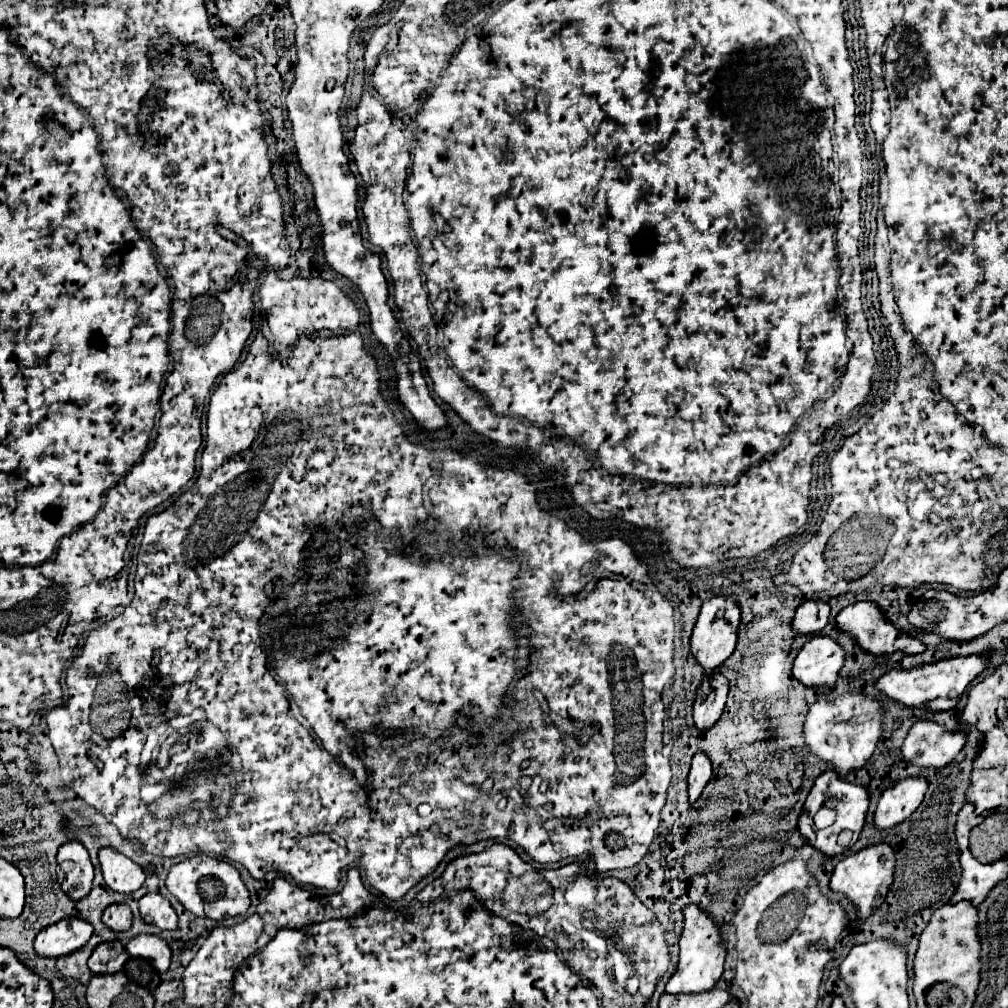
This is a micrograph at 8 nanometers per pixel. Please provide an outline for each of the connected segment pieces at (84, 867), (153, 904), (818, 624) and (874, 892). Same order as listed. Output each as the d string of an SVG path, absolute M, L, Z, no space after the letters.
M76 840L64 842L58 850L56 874L58 874L58 882L62 884L62 890L72 900L80 900L82 896L86 896L94 880L94 868L88 850Z
M148 892L140 898L140 914L148 924L154 924L162 930L174 930L178 924L178 916L170 902L158 892Z
M808 600L798 606L796 616L792 620L792 628L802 634L816 634L826 626L828 616L830 616L828 602Z
M882 842L882 844L866 846L860 852L846 856L842 862L838 862L838 866L834 868L834 874L830 878L830 888L834 892L846 894L856 904L860 920L864 920L886 900L886 894L894 882L894 864L896 864L894 860L896 860L896 856L894 856L894 850L890 844Z

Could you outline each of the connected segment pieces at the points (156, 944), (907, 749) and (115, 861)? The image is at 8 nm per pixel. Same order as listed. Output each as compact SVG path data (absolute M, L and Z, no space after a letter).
M138 934L138 936L134 936L126 944L126 950L128 950L130 956L150 960L150 964L158 972L166 972L168 966L170 966L172 952L170 952L168 942L162 940L160 936L154 936L154 934Z
M918 720L904 740L902 754L908 764L942 768L954 760L964 744L964 732L948 730L932 720Z
M102 848L98 852L98 860L102 866L104 882L114 892L130 894L144 884L146 874L144 874L142 866L132 862L130 858L126 858L122 852L118 852L114 848Z

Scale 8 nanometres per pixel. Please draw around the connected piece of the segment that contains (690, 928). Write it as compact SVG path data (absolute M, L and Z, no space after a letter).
M688 904L684 908L684 932L680 938L680 962L678 962L674 976L666 984L666 992L694 994L694 992L706 992L706 990L714 988L724 972L724 958L726 958L726 946L722 940L720 926L716 924L716 920L712 920L712 916L706 910L702 910L696 904Z

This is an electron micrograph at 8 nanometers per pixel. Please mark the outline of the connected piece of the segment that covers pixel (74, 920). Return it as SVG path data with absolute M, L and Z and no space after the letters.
M66 916L60 922L50 924L36 936L34 950L40 956L50 956L50 958L68 956L90 940L92 930L94 928L90 922L78 916Z

